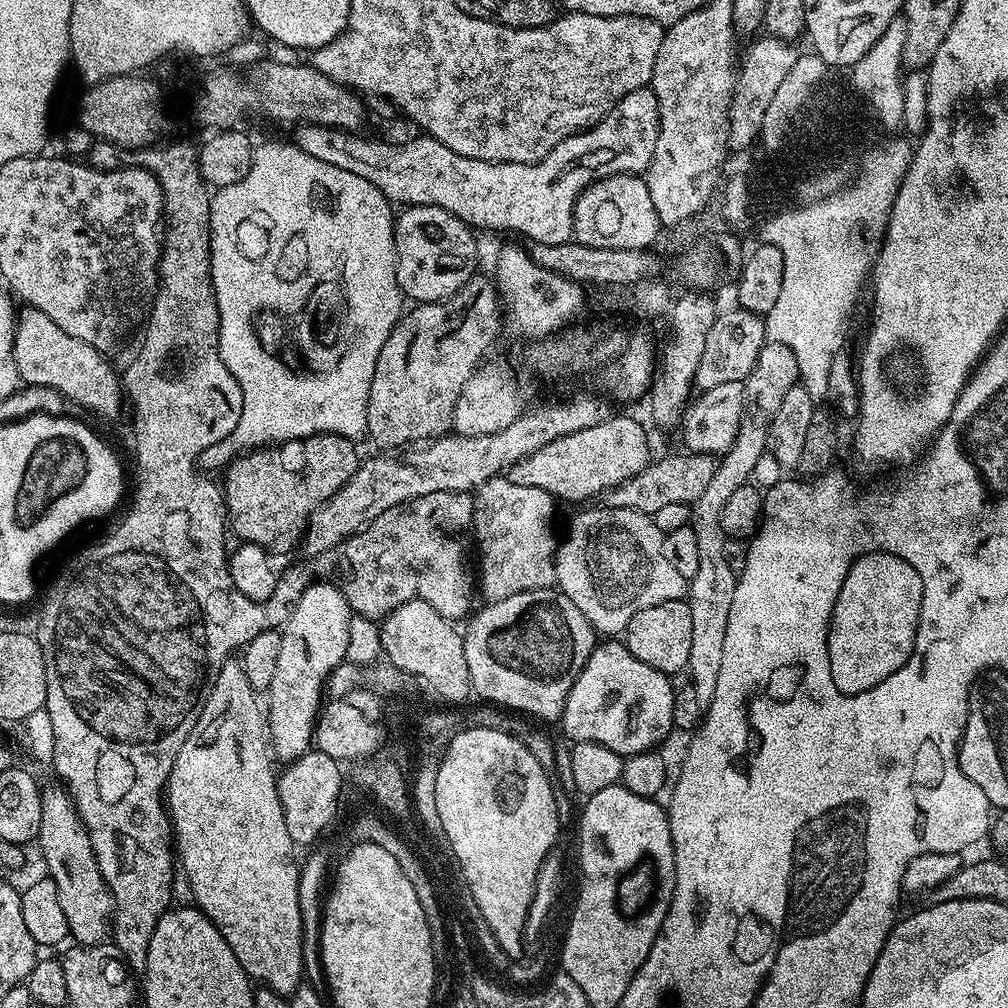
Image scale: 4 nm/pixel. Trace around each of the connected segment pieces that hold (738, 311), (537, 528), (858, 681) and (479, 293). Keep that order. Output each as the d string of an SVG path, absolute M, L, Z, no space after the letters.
M732 306L729 312L721 311L710 334L706 335L706 346L698 363L695 387L703 390L722 386L722 382L743 382L754 370L758 356L766 343L764 331L765 317L751 308Z
M501 474L490 478L481 488L475 489L476 510L472 515L474 544L480 547L478 556L478 592L491 602L510 598L510 594L522 594L526 590L550 588L556 584L556 549L558 535L552 529L552 519L556 516L557 501L546 490L534 486L518 486L510 482L507 475Z
M871 552L857 557L843 580L842 590L835 600L831 622L828 625L828 673L840 693L857 696L878 686L895 670L905 665L912 656L917 636L924 597L921 575L905 559L889 552Z
M474 274L470 277L449 300L440 300L437 304L417 303L415 306L409 307L407 311L401 315L400 321L394 326L390 338L386 338L386 342L378 354L378 362L374 366L374 378L370 382L367 431L369 437L373 436L378 443L385 444L385 446L388 447L385 449L400 450L405 446L415 445L417 442L427 442L437 436L445 435L445 433L452 428L454 406L458 406L458 394L462 394L462 386L466 386L466 382L476 373L476 369L480 367L482 361L489 355L488 347L495 342L496 335L500 332L500 324L502 328L502 297L496 290L495 279L493 279L491 275L480 275L481 274Z

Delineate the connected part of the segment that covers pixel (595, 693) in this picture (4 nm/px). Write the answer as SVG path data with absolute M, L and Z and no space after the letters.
M608 638L603 642L597 643L596 649L590 654L590 658L582 666L582 670L578 674L578 678L574 682L574 686L570 686L570 694L566 698L566 706L562 717L562 725L564 724L564 732L569 736L569 741L579 742L598 742L602 746L607 746L609 750L614 750L619 756L633 756L639 752L653 751L668 736L668 731L673 731L674 725L672 715L674 714L674 684L671 684L669 677L665 673L654 670L654 666L646 666L646 662L638 662L638 658L634 658L634 654L630 654L627 644L616 638Z

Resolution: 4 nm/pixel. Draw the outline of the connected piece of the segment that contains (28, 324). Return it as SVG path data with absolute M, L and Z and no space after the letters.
M27 306L19 309L14 330L14 372L25 385L37 384L60 391L73 405L85 408L104 420L116 420L120 407L125 407L126 397L121 377L112 369L109 357L94 346L74 338L42 314L42 310Z

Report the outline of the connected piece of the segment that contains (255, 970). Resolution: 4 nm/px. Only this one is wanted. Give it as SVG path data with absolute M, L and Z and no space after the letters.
M226 659L218 670L194 730L190 730L174 758L166 785L166 810L174 827L178 864L184 867L182 876L189 882L195 907L226 938L249 981L288 998L305 975L304 930L298 902L301 865L296 860L297 845L290 838L290 830L286 830L276 785L278 772L272 769L274 756L266 735L266 716L261 701L256 701L258 693L246 678L243 663L234 659Z

